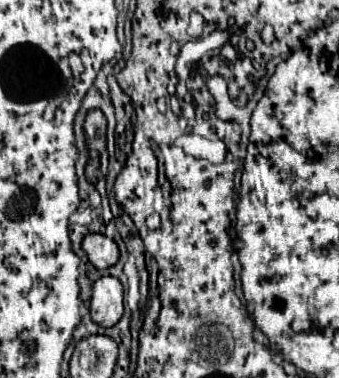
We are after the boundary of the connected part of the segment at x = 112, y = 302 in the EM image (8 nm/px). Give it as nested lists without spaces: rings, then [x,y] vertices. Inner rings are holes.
[[[105,275],[91,287],[91,319],[101,327],[113,327],[123,315],[123,287],[119,279]]]

